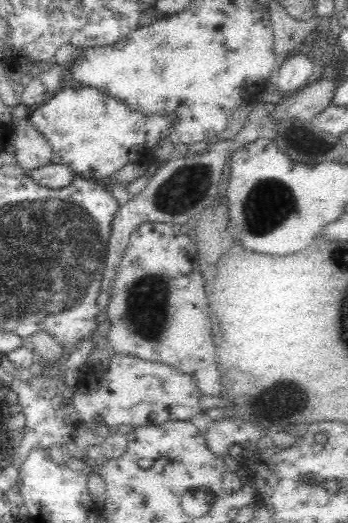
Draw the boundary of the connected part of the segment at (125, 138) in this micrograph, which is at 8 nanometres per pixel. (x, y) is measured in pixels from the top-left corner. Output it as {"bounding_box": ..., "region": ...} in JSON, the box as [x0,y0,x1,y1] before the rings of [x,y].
{"bounding_box":[29,87,175,183],"region":[[[65,87],[56,97],[32,108],[29,119],[47,139],[59,163],[71,168],[77,177],[103,183],[127,164],[151,164],[158,143],[175,127],[175,118],[167,114],[143,115],[109,93],[91,87]]]}

